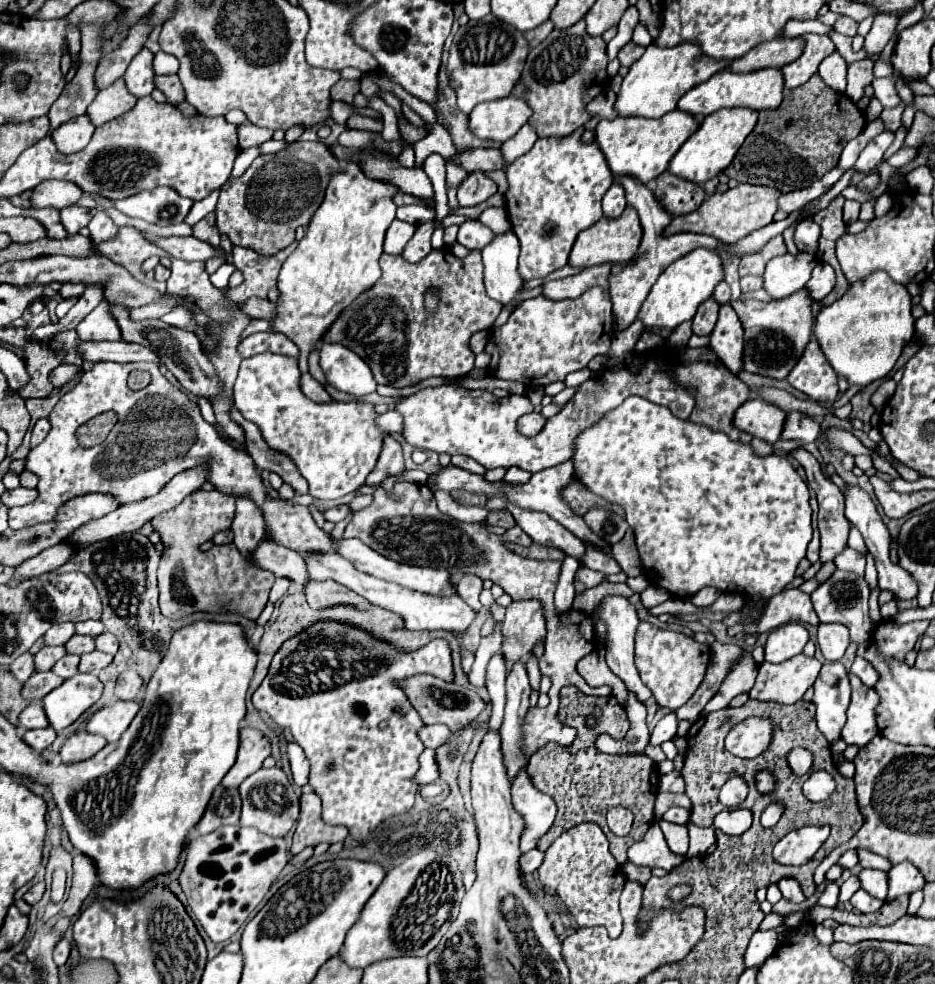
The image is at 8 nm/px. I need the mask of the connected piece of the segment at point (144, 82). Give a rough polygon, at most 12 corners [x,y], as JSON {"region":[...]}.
{"region":[[142,49],[124,73],[136,97],[154,91],[154,53]]}

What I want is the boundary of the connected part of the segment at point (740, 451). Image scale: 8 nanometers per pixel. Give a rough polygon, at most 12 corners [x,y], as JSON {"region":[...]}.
{"region":[[630,395],[574,441],[672,595],[772,597],[813,535],[780,455]]}

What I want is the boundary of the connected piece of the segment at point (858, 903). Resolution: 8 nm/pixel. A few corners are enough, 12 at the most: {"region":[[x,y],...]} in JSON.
{"region":[[864,893],[850,897],[850,903],[860,913],[878,911],[882,899]]}

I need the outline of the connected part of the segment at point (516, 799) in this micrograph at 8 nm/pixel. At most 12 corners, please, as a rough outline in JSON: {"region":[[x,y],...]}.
{"region":[[524,767],[512,803],[524,817],[520,851],[536,847],[556,817],[554,799],[534,788]]}

